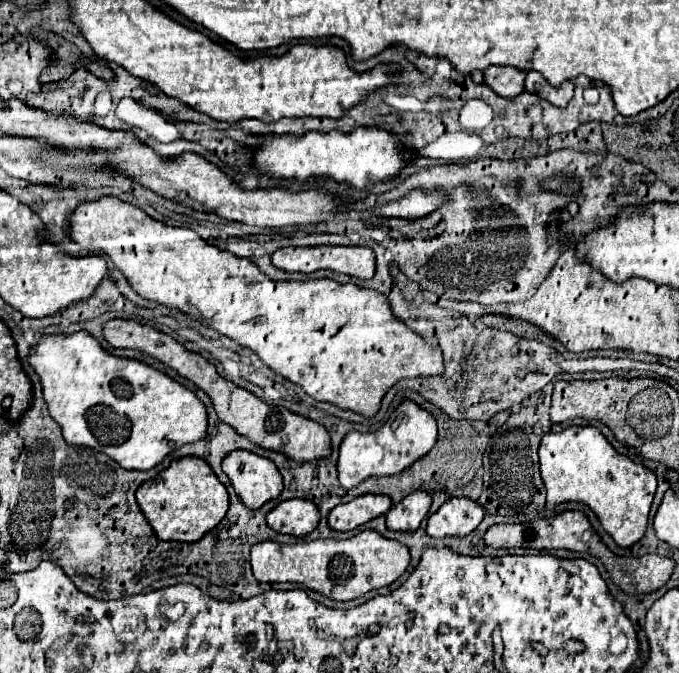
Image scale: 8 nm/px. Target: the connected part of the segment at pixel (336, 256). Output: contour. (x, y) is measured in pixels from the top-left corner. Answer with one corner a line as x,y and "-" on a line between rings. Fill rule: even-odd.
289,246
279,248
271,260
275,268
285,272
315,272
325,268
357,278
373,278
375,274
375,254
363,246

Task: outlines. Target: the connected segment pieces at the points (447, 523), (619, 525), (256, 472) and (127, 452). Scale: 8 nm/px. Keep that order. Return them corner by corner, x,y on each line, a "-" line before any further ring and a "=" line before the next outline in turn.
449,498
427,522
427,534
433,538
467,536
483,520
485,510
469,498
=
571,426
563,432
545,434
539,446
539,458
541,458
541,478
547,488
547,508
555,508
563,502
581,502
589,506
595,516
599,518
605,532
621,546
629,548
635,542
639,542
647,530
647,518
651,510
651,502
657,488
655,472
647,466
633,462
631,458
619,454
613,450
613,446
607,442
607,438
601,434
595,426
=
231,452
225,456
223,472
229,476
237,496
247,508
259,510
283,492
283,478
271,460
251,452
=
87,332
43,336
35,346
35,352
29,356
29,364
41,378
45,402
55,422
63,428
63,438
69,444
89,446
107,454
125,470
151,470
159,466
175,448
207,436
207,410
195,392
145,362
105,352

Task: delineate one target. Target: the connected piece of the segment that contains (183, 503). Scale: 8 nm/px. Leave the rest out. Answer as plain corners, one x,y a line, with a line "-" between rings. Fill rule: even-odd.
193,456
171,462
171,466
157,478
145,482
137,490
137,502
157,538
167,542
197,542
223,520
229,508
227,488
219,482
205,460

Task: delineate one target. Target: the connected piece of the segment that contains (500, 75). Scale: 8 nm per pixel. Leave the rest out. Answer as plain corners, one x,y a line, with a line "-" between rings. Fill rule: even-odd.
489,66
485,72
485,84
489,88
493,88
493,92
497,92
503,98
515,98
523,92
523,80
525,74
517,68
509,68
509,66

